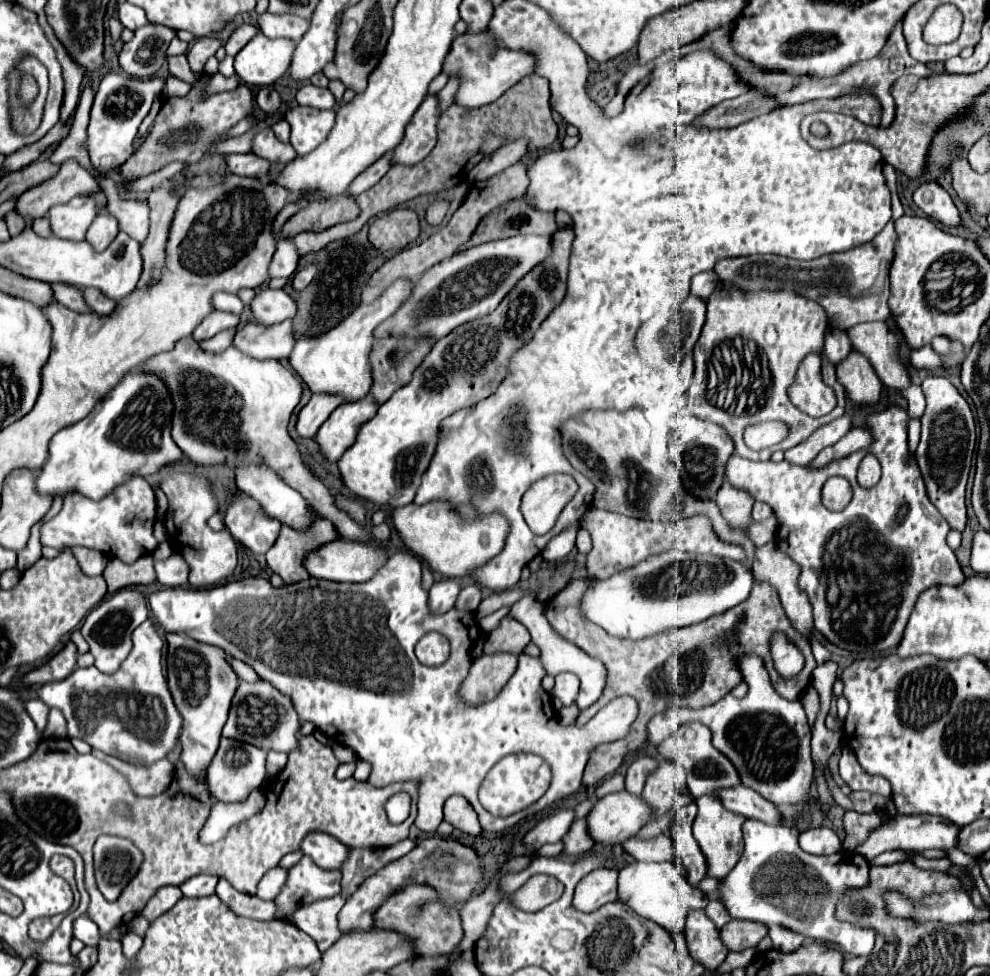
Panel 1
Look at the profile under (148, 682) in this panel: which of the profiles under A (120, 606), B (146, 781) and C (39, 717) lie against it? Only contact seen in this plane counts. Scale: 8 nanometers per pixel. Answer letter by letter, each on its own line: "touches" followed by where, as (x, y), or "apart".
A: touches (126, 656)
B: touches (134, 763)
C: touches (43, 701)

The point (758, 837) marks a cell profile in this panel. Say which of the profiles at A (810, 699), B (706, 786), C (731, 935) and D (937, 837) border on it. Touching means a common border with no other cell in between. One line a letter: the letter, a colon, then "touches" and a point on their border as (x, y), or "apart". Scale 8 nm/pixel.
A: apart
B: apart
C: touches (750, 921)
D: touches (862, 855)

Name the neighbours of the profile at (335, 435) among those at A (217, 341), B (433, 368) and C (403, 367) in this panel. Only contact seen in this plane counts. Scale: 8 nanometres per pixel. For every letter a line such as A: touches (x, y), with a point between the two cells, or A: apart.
A: apart
B: touches (357, 433)
C: touches (373, 399)

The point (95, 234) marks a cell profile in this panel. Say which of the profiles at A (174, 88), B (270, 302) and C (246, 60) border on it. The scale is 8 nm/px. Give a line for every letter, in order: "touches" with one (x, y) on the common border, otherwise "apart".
A: apart
B: apart
C: apart

